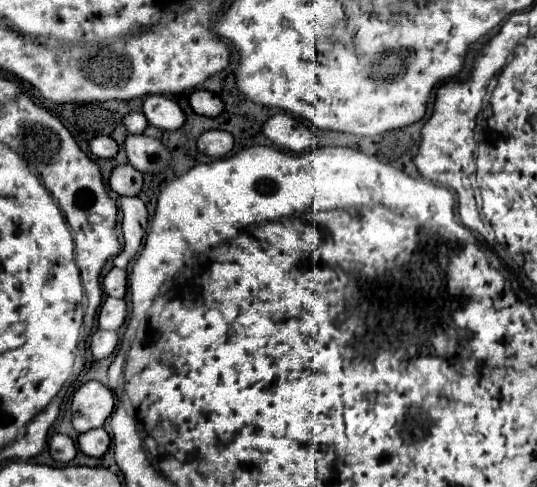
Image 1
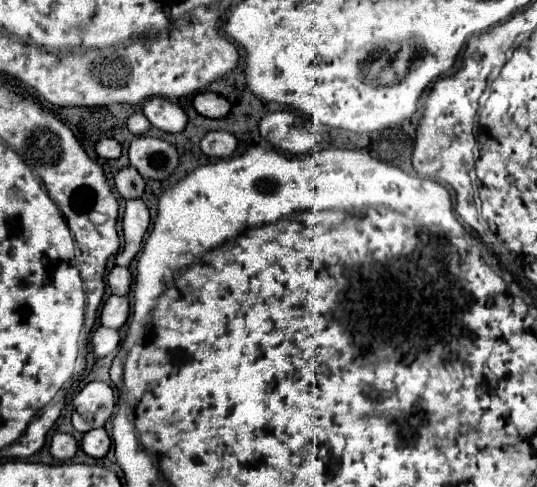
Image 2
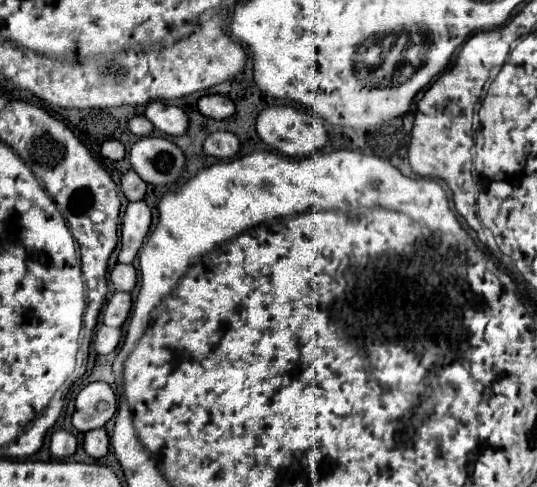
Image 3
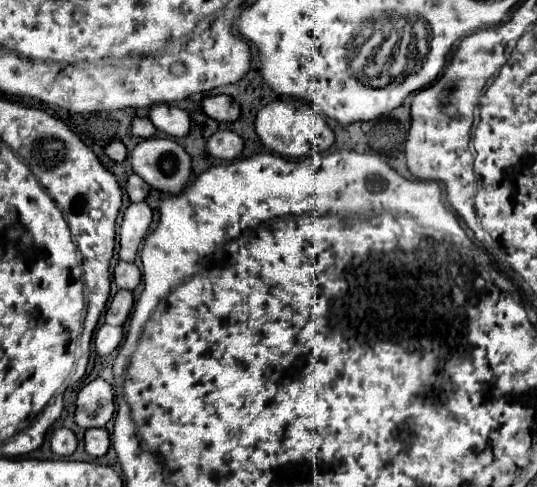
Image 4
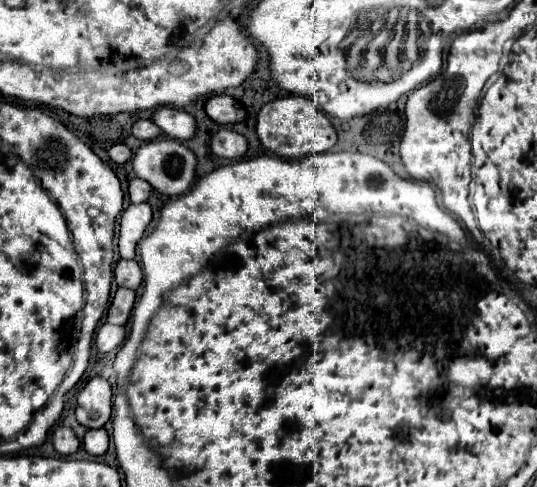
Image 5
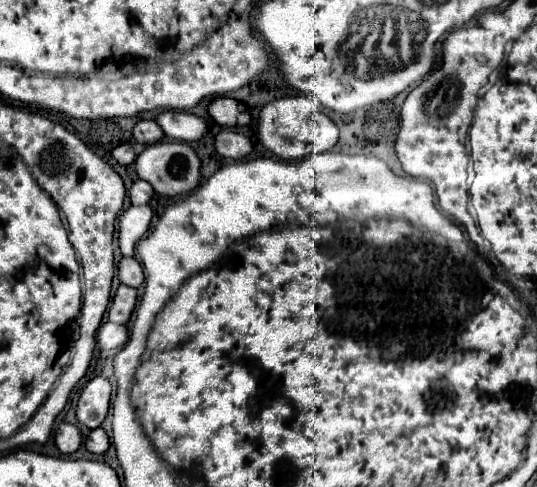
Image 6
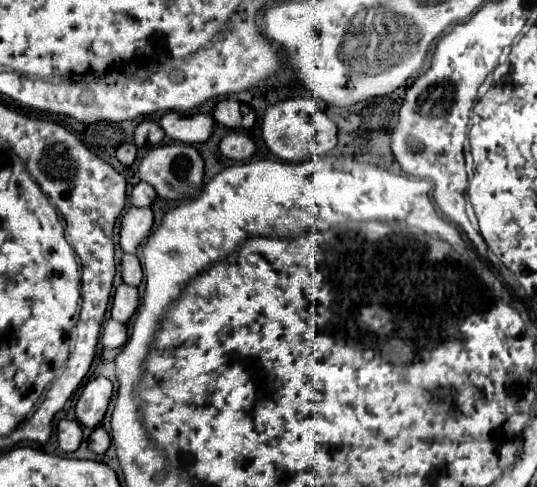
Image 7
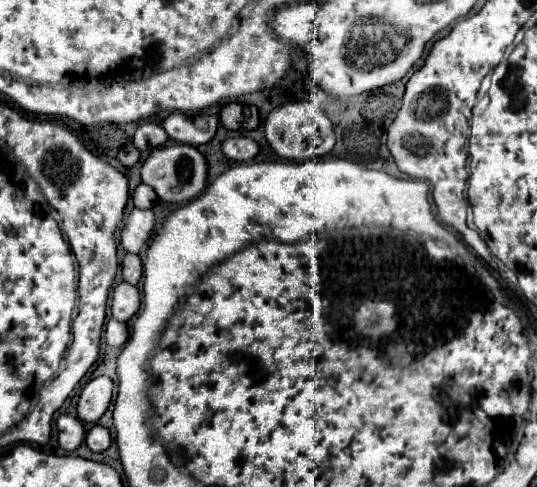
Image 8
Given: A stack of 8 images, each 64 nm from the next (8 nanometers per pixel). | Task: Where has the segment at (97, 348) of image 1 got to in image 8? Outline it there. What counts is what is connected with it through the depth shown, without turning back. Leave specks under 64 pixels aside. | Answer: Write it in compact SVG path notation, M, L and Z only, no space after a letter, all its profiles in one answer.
M108 320L106 324L106 330L104 330L104 338L106 338L106 344L110 348L120 348L126 344L128 340L128 326L124 322L118 322L118 320Z

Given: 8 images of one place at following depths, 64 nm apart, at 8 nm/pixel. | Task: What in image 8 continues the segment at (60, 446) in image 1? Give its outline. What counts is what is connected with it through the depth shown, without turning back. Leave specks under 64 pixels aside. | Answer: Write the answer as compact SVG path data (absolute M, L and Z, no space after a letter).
M62 414L56 422L56 428L58 428L58 442L64 450L72 452L84 442L84 426L78 418Z

